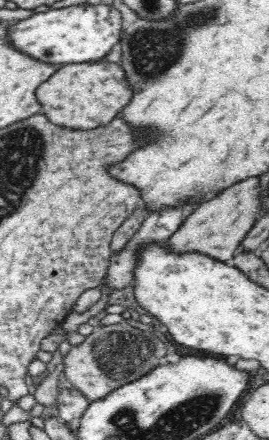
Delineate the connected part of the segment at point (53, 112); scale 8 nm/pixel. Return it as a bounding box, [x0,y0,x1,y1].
[37,60,134,130]

